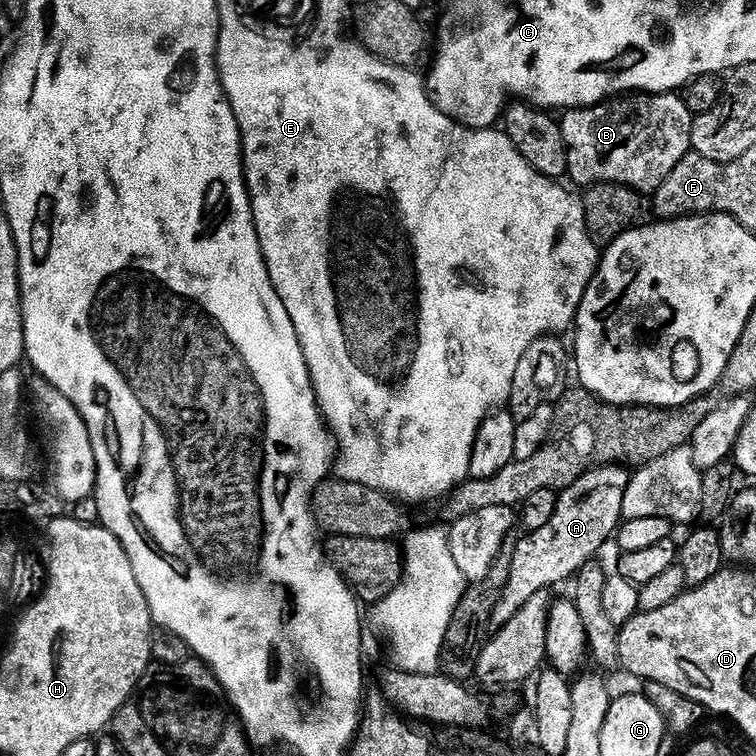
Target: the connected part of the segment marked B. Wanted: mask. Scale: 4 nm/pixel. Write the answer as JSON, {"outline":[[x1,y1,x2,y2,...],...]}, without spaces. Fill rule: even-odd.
{"outline":[[624,94,619,98,609,98,603,104,591,104,588,108,574,108,565,111,563,116,564,120,559,121,559,126,564,135,564,145,568,151,566,176,567,179,572,179,576,184,584,184,583,186,591,186,597,182,621,184,627,188,633,188,635,192,651,194,658,190,658,186,662,186,662,182,666,182,666,178,670,178,670,170,674,170,674,166,678,166,678,162,682,162,682,158,686,158,688,153,692,151,692,121,694,117,690,114,690,110,686,110,683,99,676,94]]}

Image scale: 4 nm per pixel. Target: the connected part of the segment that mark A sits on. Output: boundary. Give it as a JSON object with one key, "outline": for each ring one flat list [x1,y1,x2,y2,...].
{"outline":[[606,464,599,468,590,468,583,472,576,481,563,489,556,497,554,506,554,518,542,526,542,530,521,535,521,540,517,542,516,548,511,549,512,561,510,562,510,578,506,582,506,590,502,590,502,598,498,606,494,606,492,615,492,628,497,629,506,626,530,598,539,592,552,590,555,584,560,584,563,580,571,581,576,573,587,564,593,563,596,555,604,548,604,543,611,541,616,535,616,529,622,523,622,500,626,495,626,488,629,482,630,472,627,467,618,464]]}

